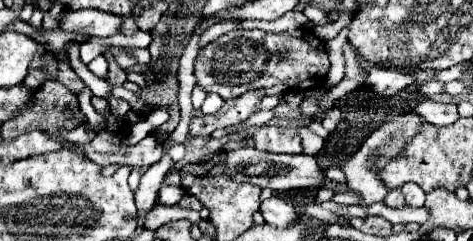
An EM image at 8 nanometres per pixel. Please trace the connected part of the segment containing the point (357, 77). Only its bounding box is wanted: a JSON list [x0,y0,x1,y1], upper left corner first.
[318,44,364,113]

